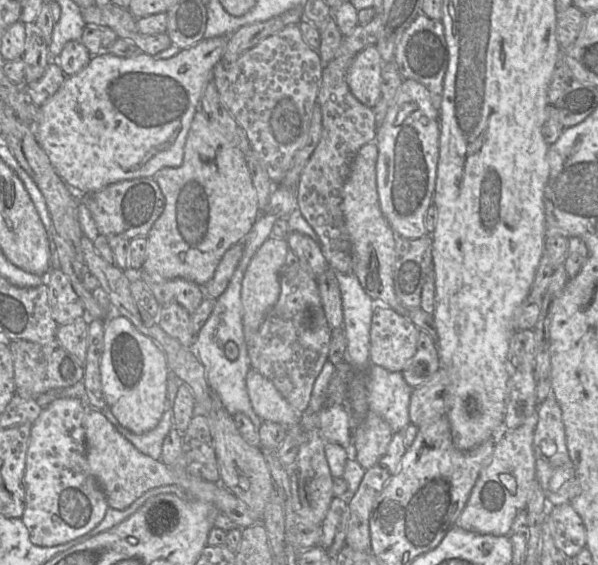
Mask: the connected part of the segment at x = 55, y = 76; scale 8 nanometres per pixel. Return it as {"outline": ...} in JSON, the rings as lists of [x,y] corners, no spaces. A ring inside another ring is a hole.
{"outline":[[[50,57],[43,76],[32,83],[22,85],[26,97],[36,106],[41,107],[51,98],[65,81],[65,74],[57,63],[58,57]]]}

